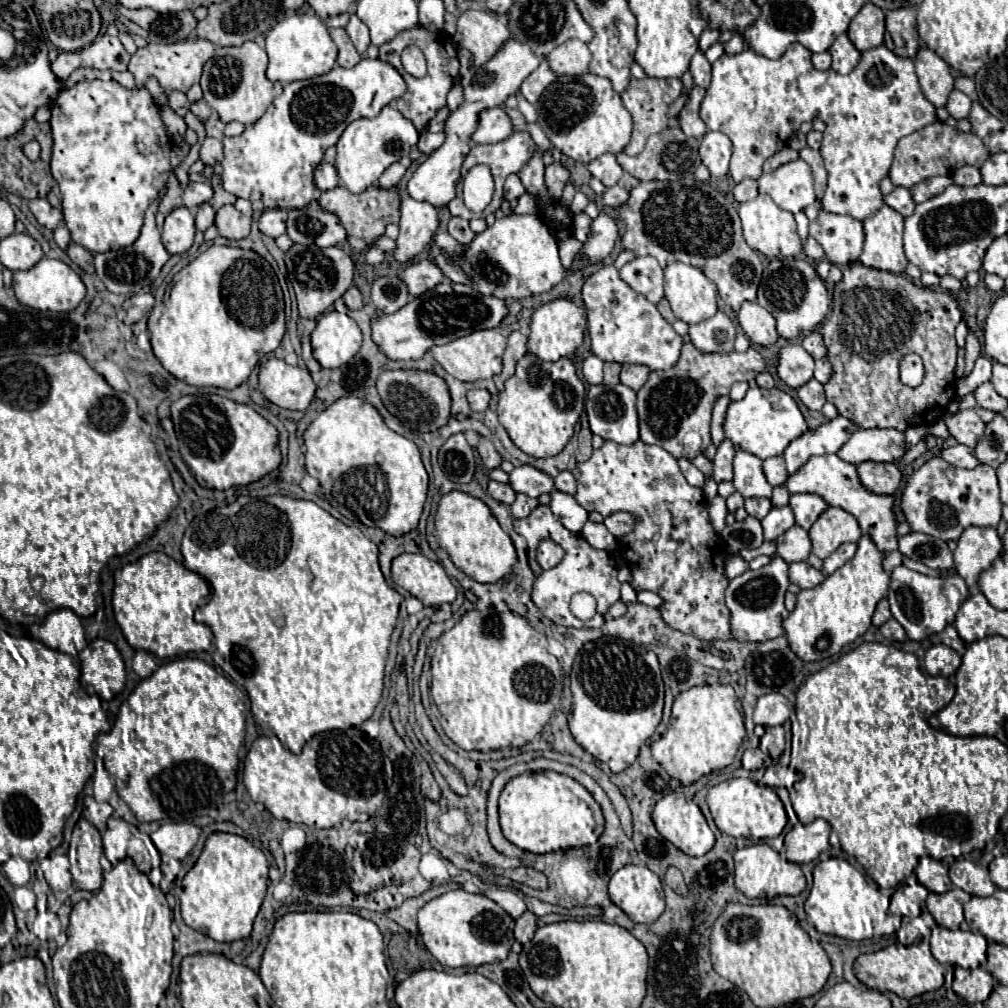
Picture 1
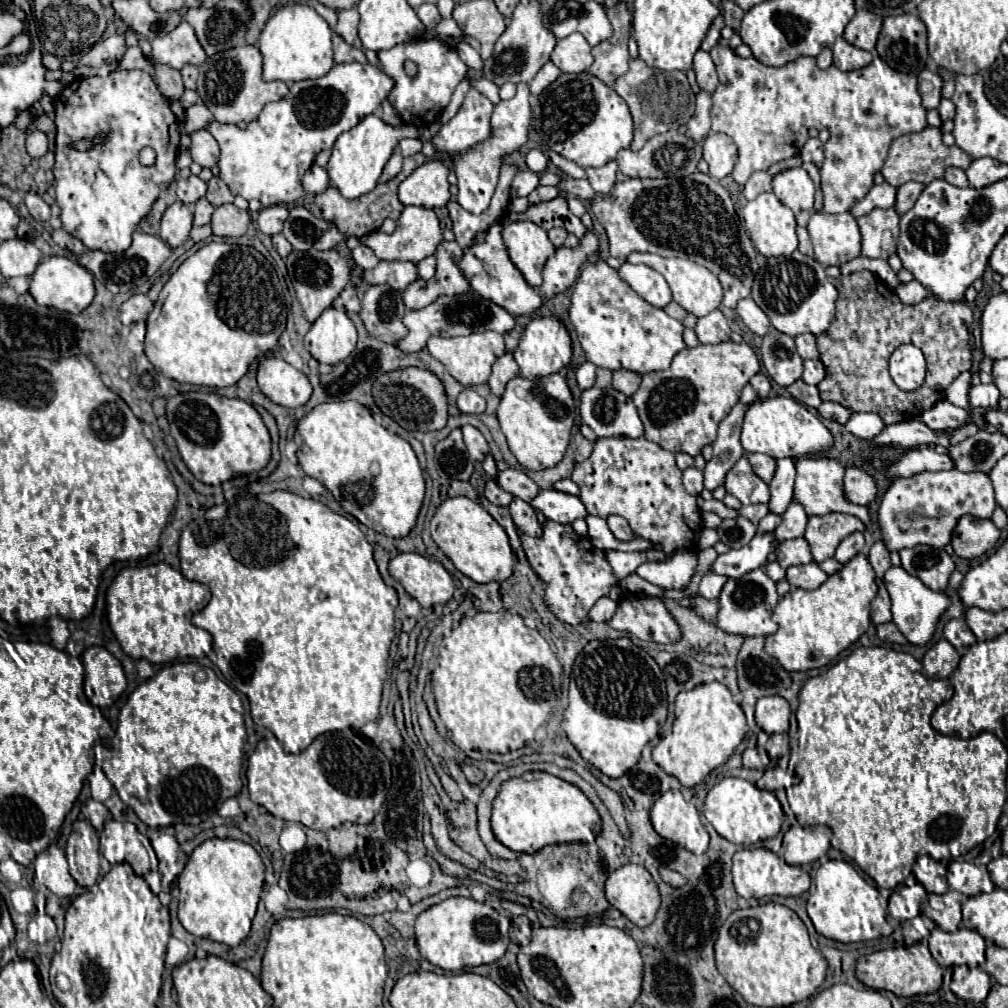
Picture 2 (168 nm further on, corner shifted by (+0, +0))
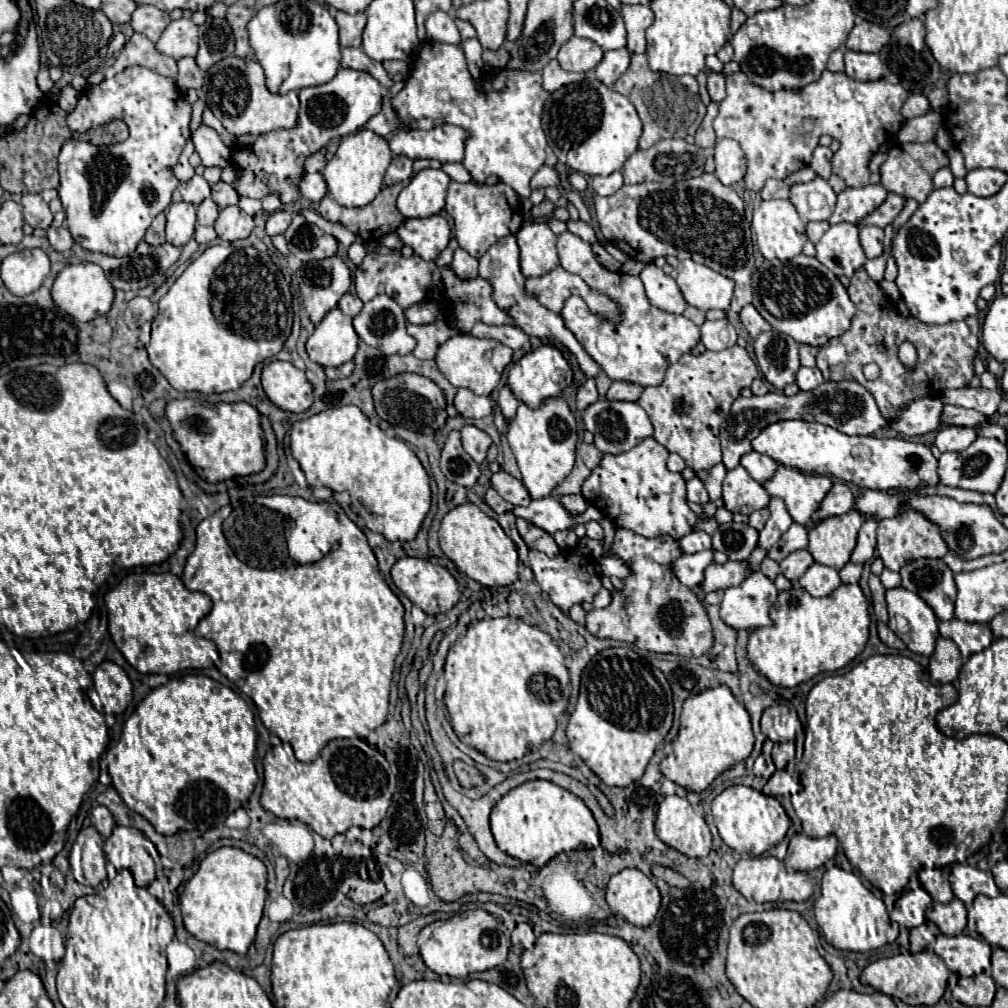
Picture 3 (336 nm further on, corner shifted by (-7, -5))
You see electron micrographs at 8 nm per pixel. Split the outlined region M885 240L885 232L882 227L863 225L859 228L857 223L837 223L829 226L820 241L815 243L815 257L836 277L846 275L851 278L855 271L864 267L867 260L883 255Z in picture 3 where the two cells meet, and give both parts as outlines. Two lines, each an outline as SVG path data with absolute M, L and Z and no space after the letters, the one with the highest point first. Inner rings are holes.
M843 222L829 226L820 241L815 243L816 259L830 269L836 277L846 275L851 278L853 273L864 267L867 261L859 234L860 228L857 223Z
M863 225L860 228L859 237L867 260L883 255L886 240L884 228L876 225Z

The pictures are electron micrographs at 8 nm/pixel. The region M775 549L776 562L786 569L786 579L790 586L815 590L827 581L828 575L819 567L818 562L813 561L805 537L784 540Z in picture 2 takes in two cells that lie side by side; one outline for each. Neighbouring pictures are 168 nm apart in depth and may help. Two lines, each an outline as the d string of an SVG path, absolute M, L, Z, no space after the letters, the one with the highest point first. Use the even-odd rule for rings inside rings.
M805 537L784 540L775 549L776 562L783 569L813 561L813 555Z
M814 561L786 568L786 579L790 586L795 588L815 590L827 581L827 578L826 572L819 567L818 562Z

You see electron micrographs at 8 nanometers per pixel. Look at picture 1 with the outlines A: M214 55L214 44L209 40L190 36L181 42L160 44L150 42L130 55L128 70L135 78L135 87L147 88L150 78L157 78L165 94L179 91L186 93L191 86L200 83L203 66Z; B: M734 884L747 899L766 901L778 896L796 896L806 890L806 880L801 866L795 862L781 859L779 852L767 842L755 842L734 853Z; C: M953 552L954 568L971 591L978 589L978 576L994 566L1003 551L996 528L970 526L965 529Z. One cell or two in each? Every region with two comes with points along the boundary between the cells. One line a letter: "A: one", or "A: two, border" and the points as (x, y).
A: one
B: one
C: one

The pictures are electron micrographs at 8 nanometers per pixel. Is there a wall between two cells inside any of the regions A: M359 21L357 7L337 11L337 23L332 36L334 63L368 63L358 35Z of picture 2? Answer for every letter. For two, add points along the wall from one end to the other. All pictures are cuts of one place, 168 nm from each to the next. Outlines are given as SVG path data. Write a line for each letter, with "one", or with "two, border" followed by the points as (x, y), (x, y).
A: two, border (334, 35), (339, 35), (349, 44), (361, 49)

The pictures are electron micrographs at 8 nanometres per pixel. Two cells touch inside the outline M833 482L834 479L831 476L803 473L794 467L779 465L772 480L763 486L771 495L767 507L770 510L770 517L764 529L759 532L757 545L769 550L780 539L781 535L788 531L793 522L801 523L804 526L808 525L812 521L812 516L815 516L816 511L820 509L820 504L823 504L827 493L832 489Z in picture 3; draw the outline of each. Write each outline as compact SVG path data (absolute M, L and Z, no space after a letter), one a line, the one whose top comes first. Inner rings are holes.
M779 465L774 477L764 485L771 497L781 497L795 523L808 525L833 487L831 476L803 473Z
M771 497L767 508L770 510L770 517L764 529L759 532L759 541L757 545L769 550L772 548L772 545L780 539L781 535L788 531L793 520L781 497Z

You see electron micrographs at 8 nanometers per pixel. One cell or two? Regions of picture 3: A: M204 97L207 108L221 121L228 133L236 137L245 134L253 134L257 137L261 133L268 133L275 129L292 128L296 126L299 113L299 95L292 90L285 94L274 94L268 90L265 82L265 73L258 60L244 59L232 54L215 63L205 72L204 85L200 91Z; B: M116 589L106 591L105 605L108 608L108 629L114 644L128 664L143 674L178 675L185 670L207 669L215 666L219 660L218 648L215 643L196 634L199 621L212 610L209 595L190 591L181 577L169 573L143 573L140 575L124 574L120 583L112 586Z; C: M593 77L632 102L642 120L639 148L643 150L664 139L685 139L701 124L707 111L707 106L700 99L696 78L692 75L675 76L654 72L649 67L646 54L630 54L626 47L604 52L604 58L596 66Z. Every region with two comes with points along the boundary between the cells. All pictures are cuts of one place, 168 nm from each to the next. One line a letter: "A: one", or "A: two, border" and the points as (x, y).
A: one
B: one
C: two, border (631, 54), (627, 69), (612, 87)

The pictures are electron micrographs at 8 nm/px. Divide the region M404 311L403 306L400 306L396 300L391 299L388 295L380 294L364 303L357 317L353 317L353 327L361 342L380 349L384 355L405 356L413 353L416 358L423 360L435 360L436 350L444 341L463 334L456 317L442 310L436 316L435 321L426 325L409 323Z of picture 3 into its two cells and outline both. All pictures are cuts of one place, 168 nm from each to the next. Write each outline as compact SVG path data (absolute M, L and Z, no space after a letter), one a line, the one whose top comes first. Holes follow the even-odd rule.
M380 294L364 303L353 327L361 342L376 347L384 355L408 355L417 342L407 331L407 318L403 306L388 295Z
M442 310L432 323L414 325L408 322L407 331L417 342L413 354L416 358L423 360L435 360L436 350L444 341L448 341L450 337L463 334L456 317Z

